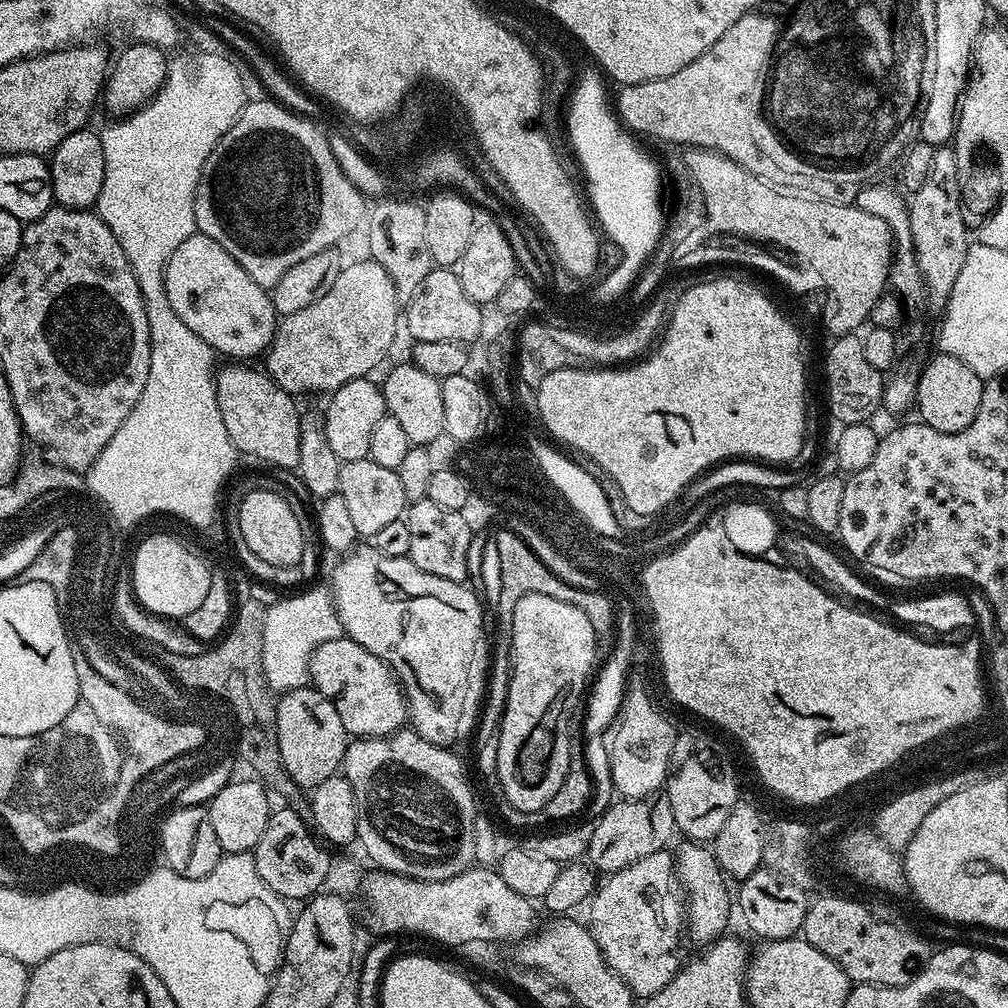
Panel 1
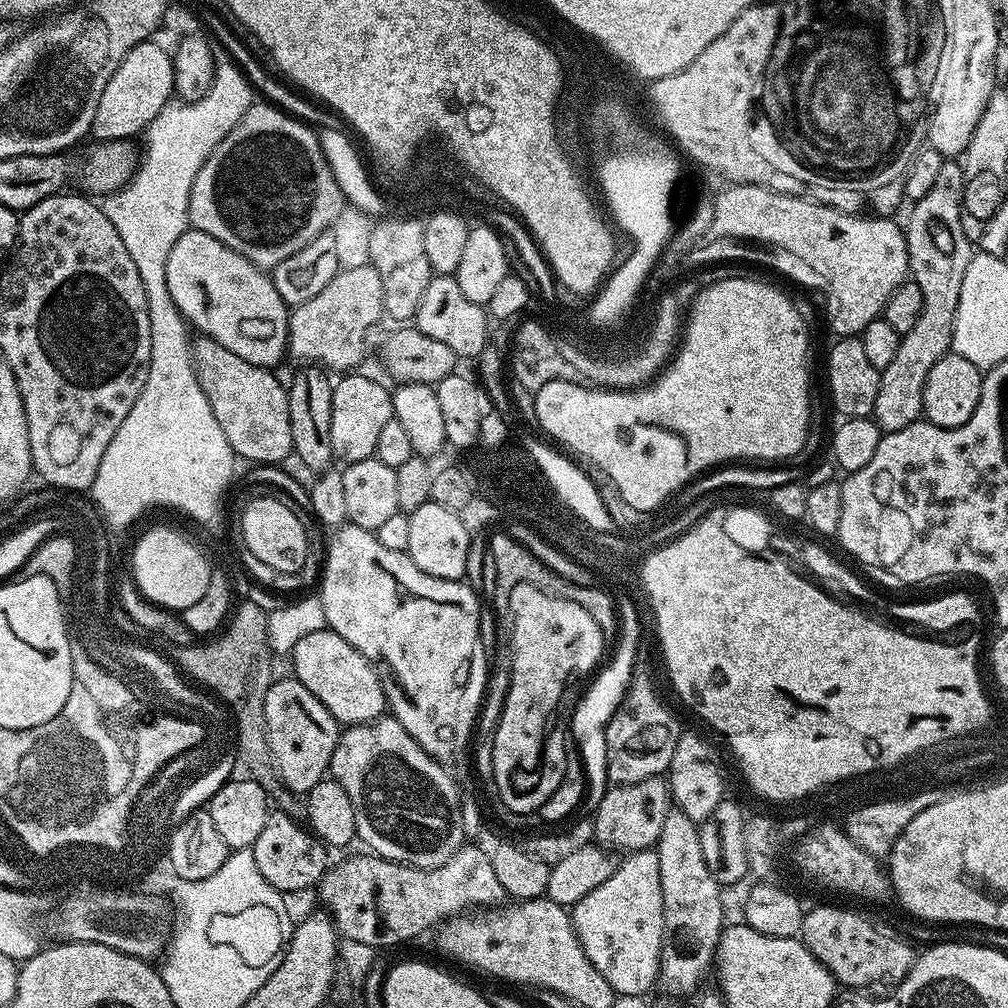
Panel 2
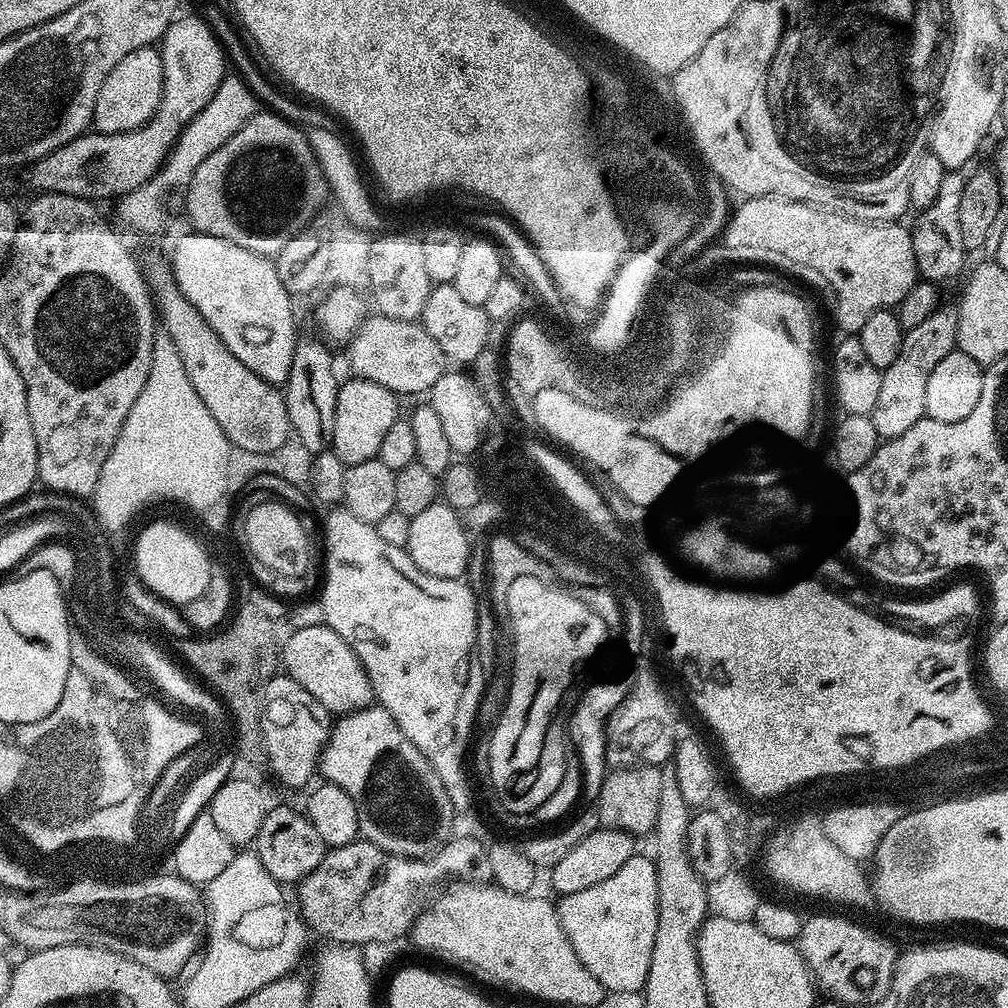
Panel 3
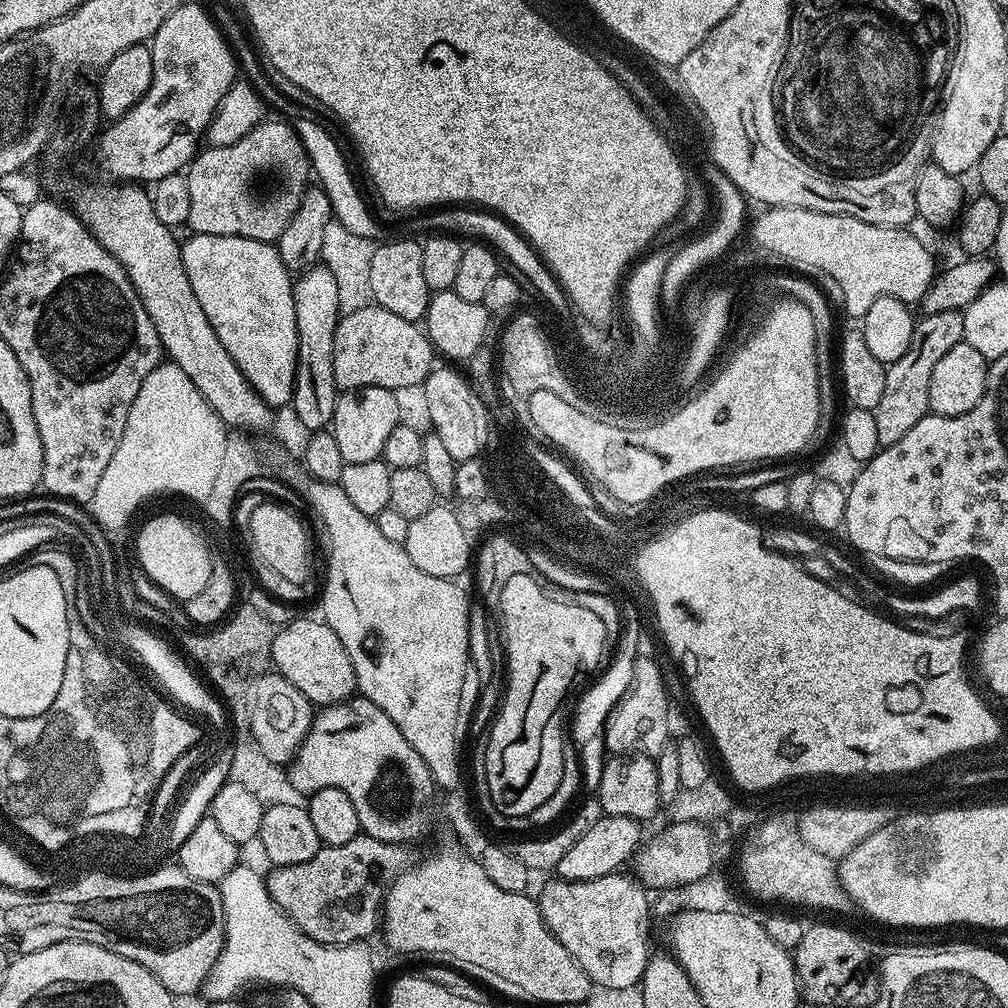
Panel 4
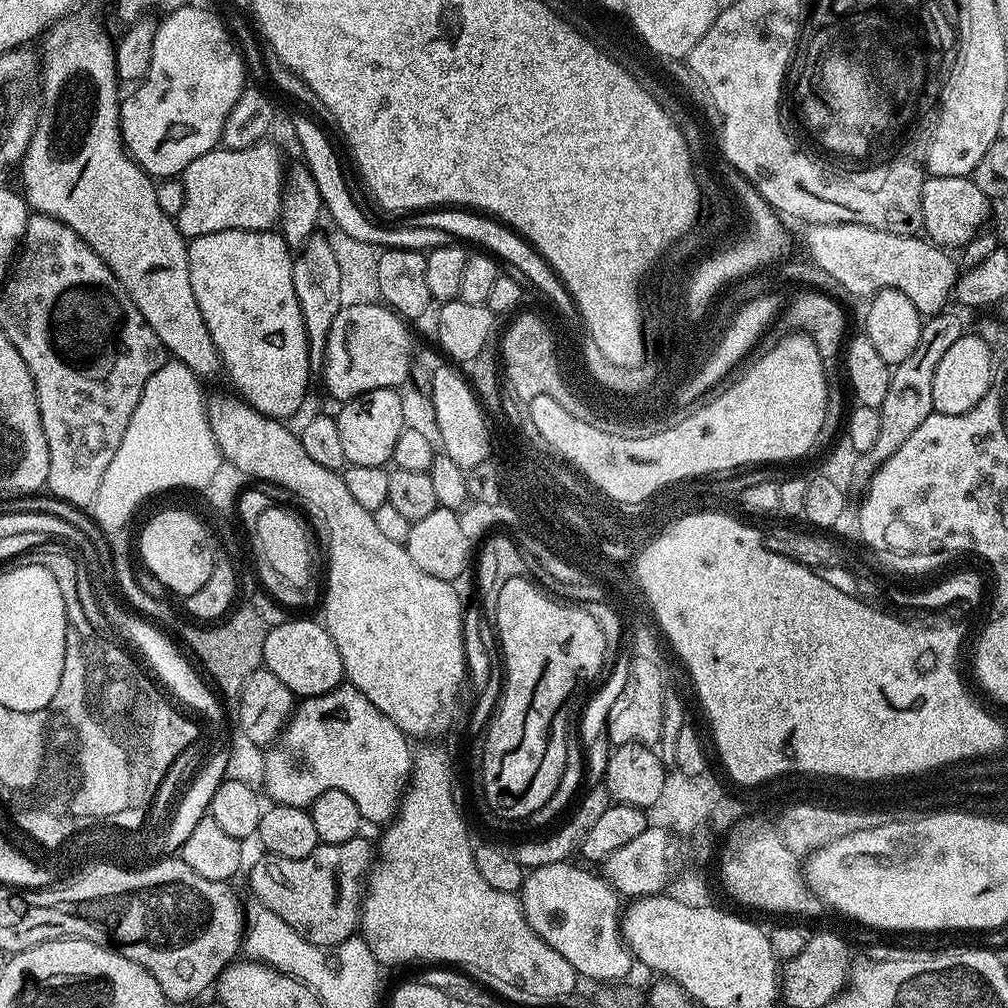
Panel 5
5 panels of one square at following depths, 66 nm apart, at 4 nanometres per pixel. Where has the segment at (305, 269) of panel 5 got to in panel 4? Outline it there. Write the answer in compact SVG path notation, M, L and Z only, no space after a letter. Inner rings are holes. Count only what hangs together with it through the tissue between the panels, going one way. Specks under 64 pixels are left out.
M313 266L295 277L294 318L298 330L296 355L296 389L291 406L311 433L327 429L332 423L338 389L334 378L334 334L342 309L338 298L338 282L323 266Z

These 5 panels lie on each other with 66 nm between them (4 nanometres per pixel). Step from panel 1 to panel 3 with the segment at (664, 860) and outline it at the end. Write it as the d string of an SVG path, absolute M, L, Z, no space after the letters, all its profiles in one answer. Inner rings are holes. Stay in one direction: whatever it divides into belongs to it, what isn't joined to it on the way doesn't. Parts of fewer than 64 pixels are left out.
M643 854L629 858L622 870L578 894L566 894L555 901L556 914L574 954L598 978L609 993L643 993L650 974L650 954L654 954L654 934L658 930L658 886L656 865Z

